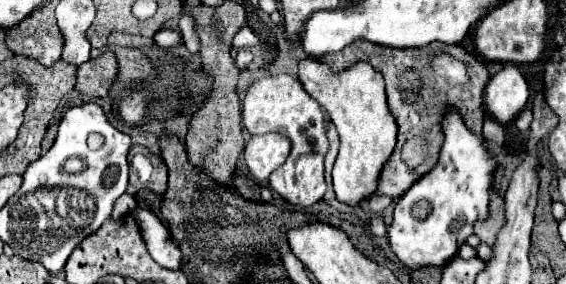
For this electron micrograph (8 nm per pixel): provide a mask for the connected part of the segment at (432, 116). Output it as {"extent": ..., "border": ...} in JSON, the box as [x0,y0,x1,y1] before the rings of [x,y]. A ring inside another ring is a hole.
{"extent":[320,41,488,201],"border":[[[354,41],[350,47],[342,49],[336,55],[324,55],[320,57],[324,63],[328,63],[332,69],[340,71],[356,61],[368,61],[374,69],[378,69],[386,79],[386,93],[388,93],[388,107],[390,113],[396,117],[398,123],[398,143],[394,147],[394,153],[386,161],[386,167],[382,169],[378,177],[378,187],[372,195],[386,195],[394,201],[400,199],[422,175],[426,175],[436,163],[438,155],[444,143],[444,131],[442,131],[442,119],[450,111],[458,111],[462,121],[468,125],[470,133],[482,137],[482,123],[484,123],[484,111],[482,111],[482,97],[484,87],[488,83],[488,71],[486,67],[472,57],[462,47],[450,47],[444,43],[430,43],[420,49],[392,49],[374,45],[370,41]],[[438,53],[450,53],[456,59],[464,61],[470,75],[470,85],[464,85],[464,95],[448,95],[452,87],[444,85],[444,79],[436,79],[430,61]]]}

